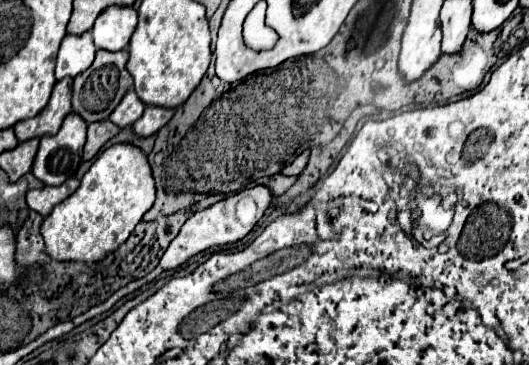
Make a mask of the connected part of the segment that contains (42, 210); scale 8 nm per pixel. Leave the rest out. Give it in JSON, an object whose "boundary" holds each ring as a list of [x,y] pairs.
{"boundary":[[[68,178],[68,182],[64,182],[60,186],[54,186],[54,188],[52,186],[44,186],[40,190],[28,190],[26,202],[40,216],[48,216],[52,212],[52,208],[56,204],[60,204],[62,200],[66,200],[78,186],[80,186],[78,178]]]}

